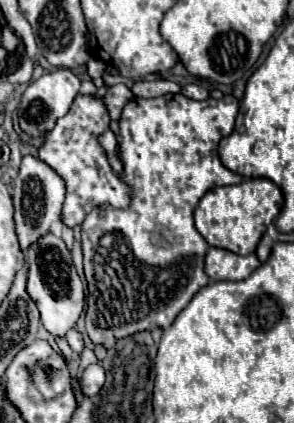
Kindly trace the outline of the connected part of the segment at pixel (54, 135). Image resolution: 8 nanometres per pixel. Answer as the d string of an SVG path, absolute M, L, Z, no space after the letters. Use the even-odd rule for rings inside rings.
M78 95L70 113L58 119L56 127L44 137L44 145L40 147L40 159L50 165L66 183L66 201L62 209L62 221L68 227L76 227L84 221L86 213L92 207L110 203L114 207L126 207L130 203L130 187L114 175L112 167L106 163L106 153L96 141L96 135L108 129L110 117L102 103L102 99L94 99L92 95Z

